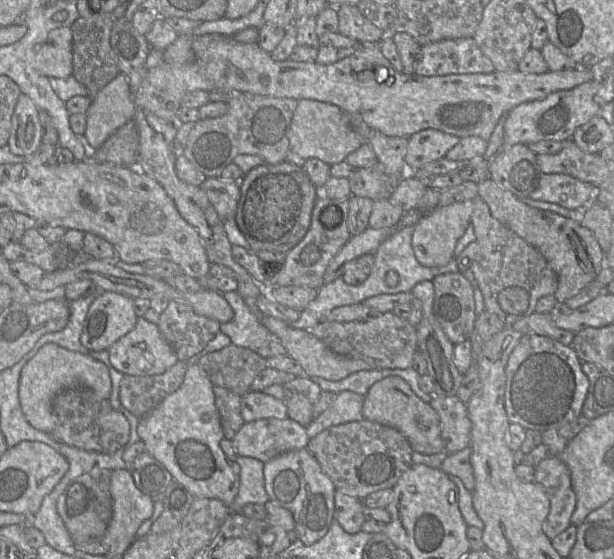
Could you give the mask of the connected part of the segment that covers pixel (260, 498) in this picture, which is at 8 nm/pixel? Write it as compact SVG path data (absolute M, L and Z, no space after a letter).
M236 455L235 461L240 466L240 484L231 511L242 513L242 508L249 503L265 505L269 497L265 490L264 463L239 455Z

